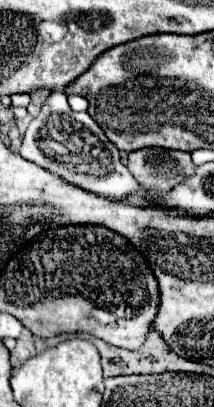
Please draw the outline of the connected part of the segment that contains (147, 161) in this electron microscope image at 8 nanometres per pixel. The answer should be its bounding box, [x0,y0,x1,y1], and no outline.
[128,149,194,191]

